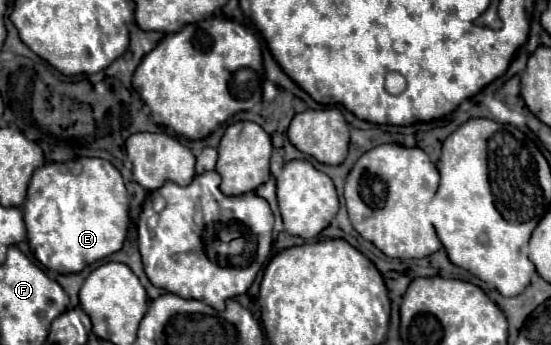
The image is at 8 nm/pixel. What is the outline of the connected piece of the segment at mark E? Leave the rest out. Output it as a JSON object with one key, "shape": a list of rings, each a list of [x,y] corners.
{"shape":[[[81,157],[68,162],[48,162],[38,168],[30,180],[28,198],[22,212],[34,258],[44,268],[56,270],[60,274],[80,272],[88,264],[118,252],[124,244],[128,230],[128,194],[122,176],[108,160],[102,158]]]}

